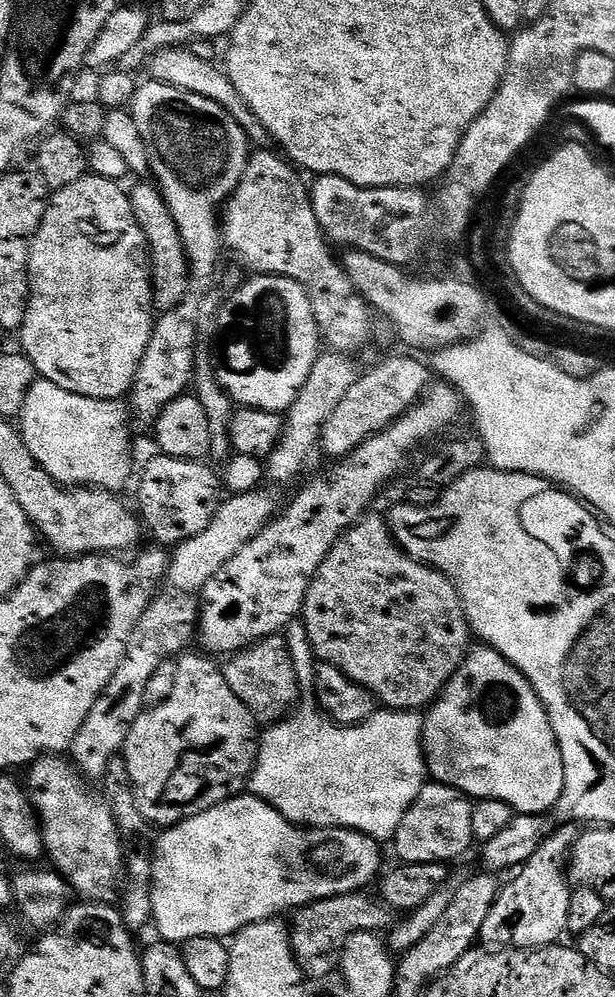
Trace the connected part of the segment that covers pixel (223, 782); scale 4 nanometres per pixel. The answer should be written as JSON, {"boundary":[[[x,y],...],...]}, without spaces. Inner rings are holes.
{"boundary":[[[181,655],[176,665],[174,694],[170,694],[164,704],[149,707],[131,723],[122,749],[122,760],[129,770],[140,814],[149,825],[160,824],[161,829],[181,824],[192,816],[241,795],[260,755],[262,732],[259,727],[256,729],[257,717],[245,706],[242,698],[234,694],[222,668],[220,672],[219,666],[204,656],[188,655]]]}

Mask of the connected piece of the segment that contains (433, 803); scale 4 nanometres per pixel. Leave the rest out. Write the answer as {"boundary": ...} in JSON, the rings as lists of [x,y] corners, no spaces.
{"boundary":[[[425,783],[420,798],[402,818],[394,837],[396,852],[406,864],[438,864],[453,862],[474,843],[472,834],[473,801],[463,794],[450,794],[449,789],[435,783]]]}

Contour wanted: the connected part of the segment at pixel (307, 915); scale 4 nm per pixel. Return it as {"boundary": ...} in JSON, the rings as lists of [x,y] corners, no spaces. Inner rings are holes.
{"boundary":[[[363,891],[350,892],[347,896],[335,896],[329,900],[317,900],[315,904],[306,904],[295,913],[296,921],[291,921],[292,949],[296,961],[305,977],[320,980],[342,964],[346,942],[356,932],[379,933],[380,928],[388,930],[393,927],[393,909],[379,899],[371,900]]]}

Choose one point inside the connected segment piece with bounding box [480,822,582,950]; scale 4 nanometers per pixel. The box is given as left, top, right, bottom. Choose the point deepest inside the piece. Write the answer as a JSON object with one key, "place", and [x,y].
{"place":[532,911]}

